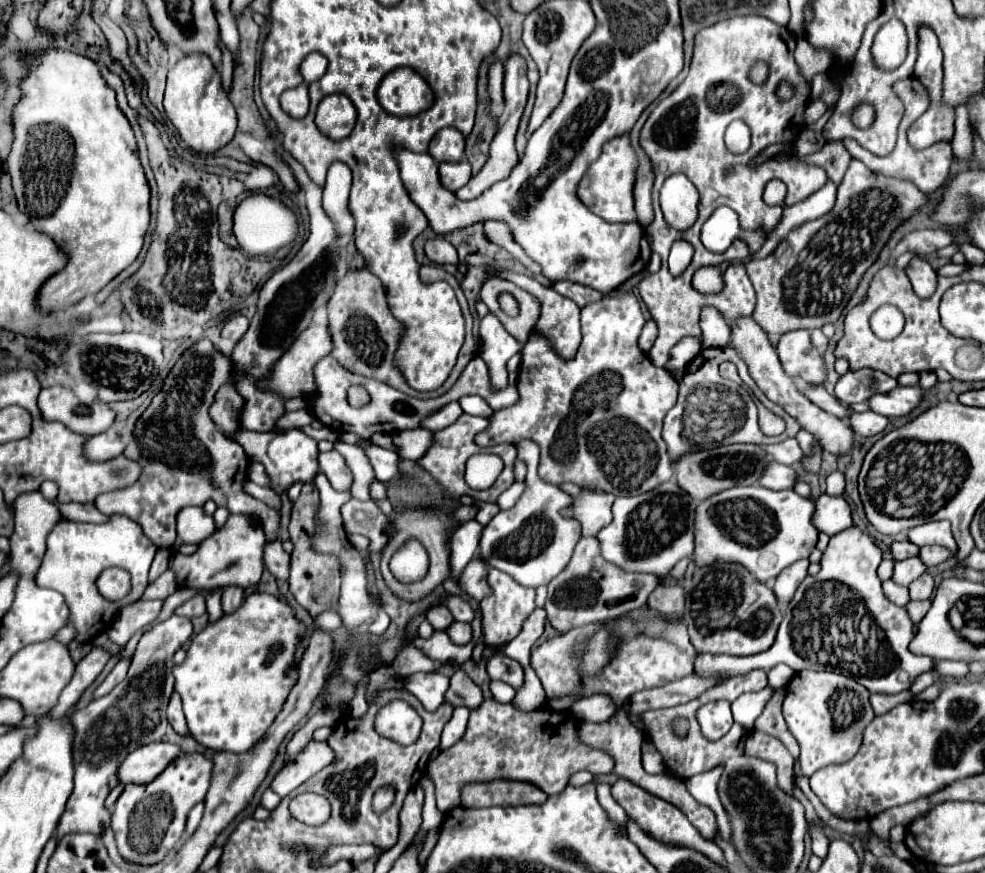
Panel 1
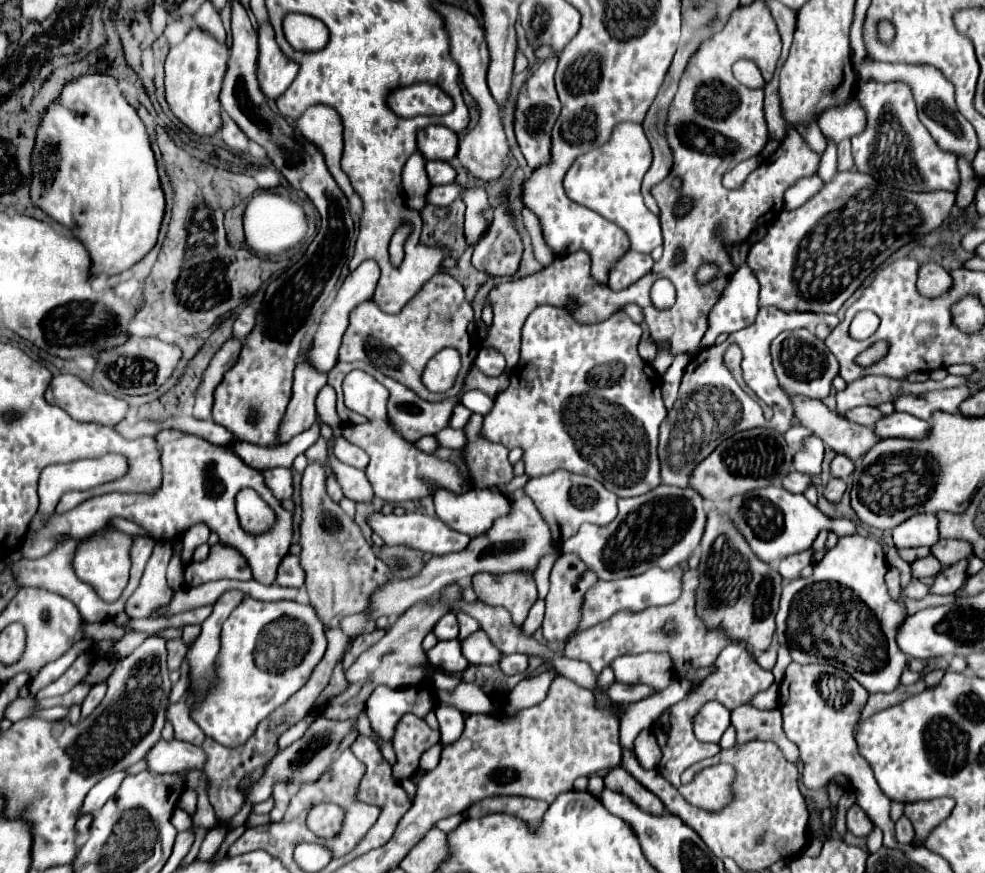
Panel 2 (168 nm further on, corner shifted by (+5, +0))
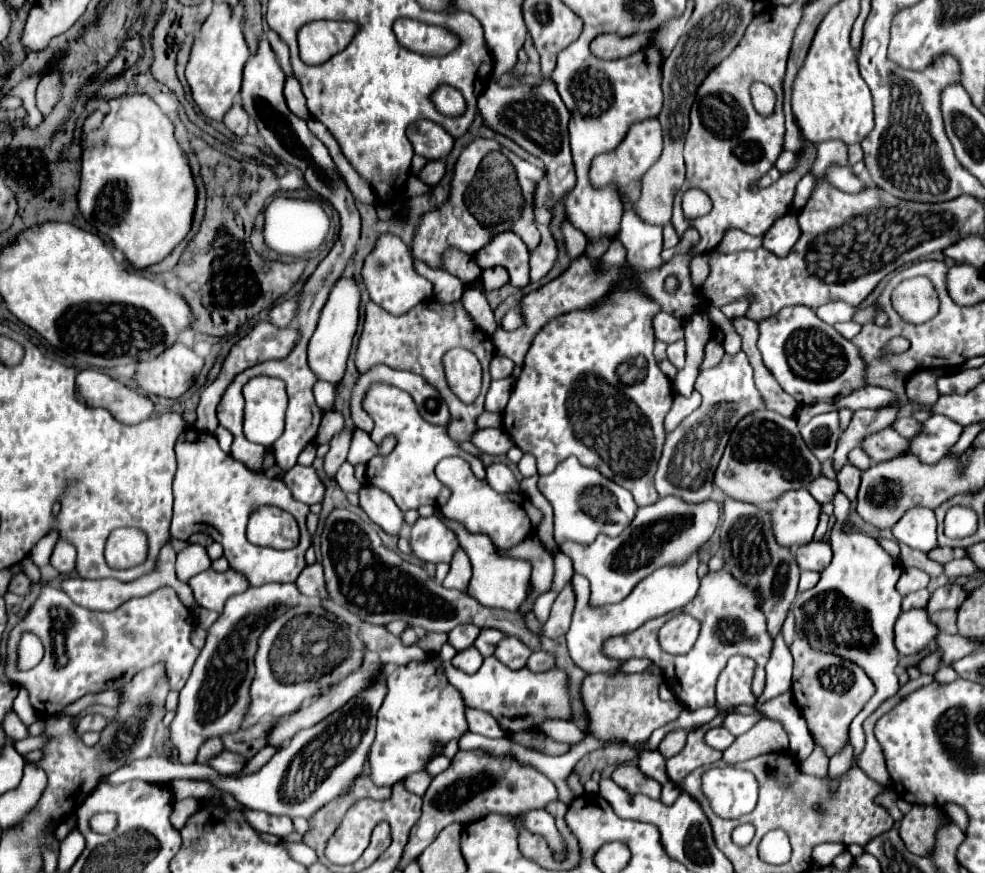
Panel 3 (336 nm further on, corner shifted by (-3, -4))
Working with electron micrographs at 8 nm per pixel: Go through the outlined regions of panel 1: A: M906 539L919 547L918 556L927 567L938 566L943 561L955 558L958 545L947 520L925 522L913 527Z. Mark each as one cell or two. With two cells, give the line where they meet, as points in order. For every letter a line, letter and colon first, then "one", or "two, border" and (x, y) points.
A: two, border (919, 548), (924, 545), (939, 544), (951, 556)

